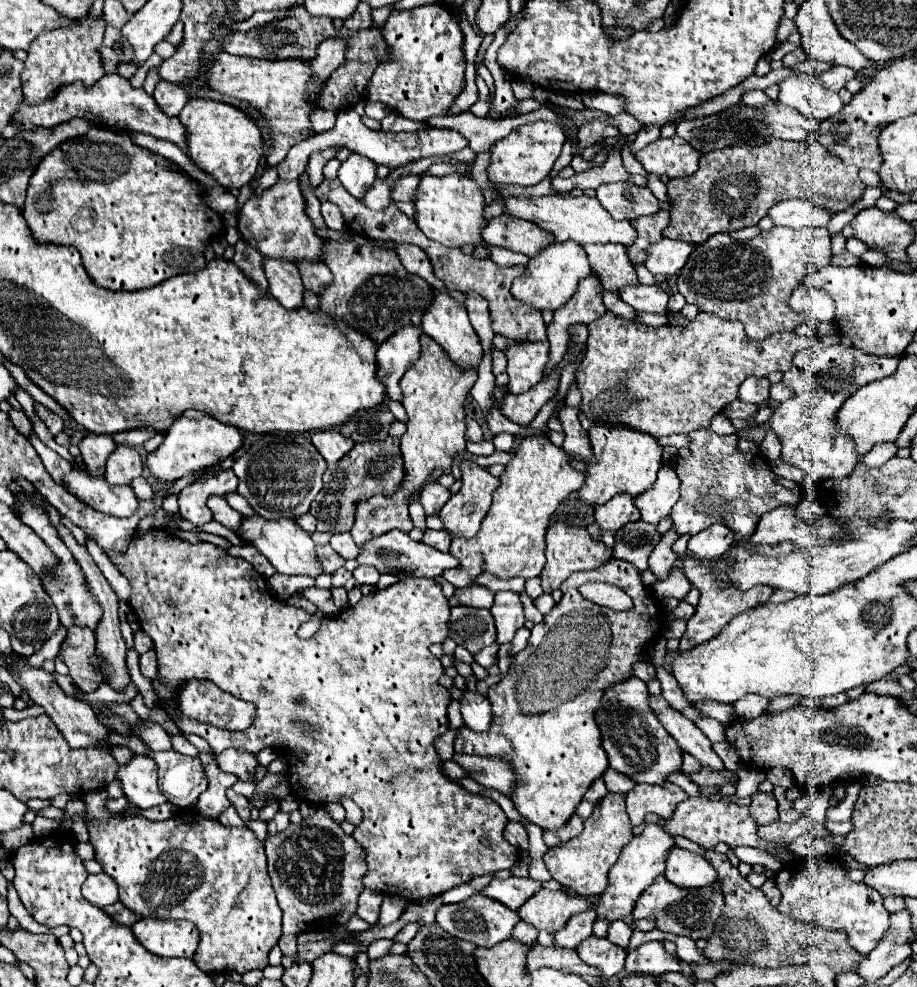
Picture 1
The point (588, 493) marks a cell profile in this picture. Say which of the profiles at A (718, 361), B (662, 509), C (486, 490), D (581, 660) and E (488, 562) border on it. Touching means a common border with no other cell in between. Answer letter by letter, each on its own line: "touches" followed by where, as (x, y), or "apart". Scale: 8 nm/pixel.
A: touches (630, 427)
B: touches (653, 482)
C: apart
D: apart
E: touches (581, 485)

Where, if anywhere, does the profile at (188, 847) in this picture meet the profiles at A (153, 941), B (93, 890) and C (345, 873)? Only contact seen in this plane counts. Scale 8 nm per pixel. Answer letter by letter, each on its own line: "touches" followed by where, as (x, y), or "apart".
A: touches (180, 919)
B: touches (115, 883)
C: touches (272, 888)

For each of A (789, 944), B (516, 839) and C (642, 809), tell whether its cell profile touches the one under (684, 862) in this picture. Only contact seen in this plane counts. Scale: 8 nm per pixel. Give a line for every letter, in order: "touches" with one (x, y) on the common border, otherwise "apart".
A: touches (710, 865)
B: apart
C: apart

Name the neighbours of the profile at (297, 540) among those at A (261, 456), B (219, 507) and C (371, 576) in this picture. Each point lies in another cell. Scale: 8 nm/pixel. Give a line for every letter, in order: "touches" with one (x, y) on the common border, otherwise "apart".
A: touches (275, 519)
B: touches (240, 524)
C: apart

